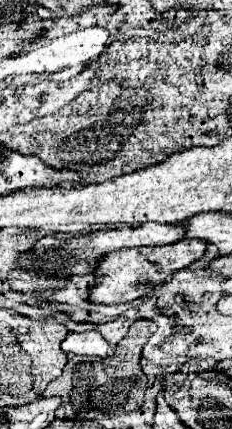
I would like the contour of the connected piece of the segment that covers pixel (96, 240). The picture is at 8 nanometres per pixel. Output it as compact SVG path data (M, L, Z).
M145 222L143 226L123 226L113 230L97 230L87 232L75 238L59 240L55 236L45 236L35 242L35 246L23 254L17 256L17 264L23 272L29 272L33 276L45 274L45 278L65 278L71 280L73 276L85 276L93 274L99 266L99 262L113 250L131 248L131 246L165 246L179 242L185 236L183 226L179 224L157 224L157 222Z

